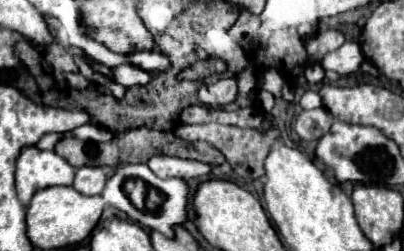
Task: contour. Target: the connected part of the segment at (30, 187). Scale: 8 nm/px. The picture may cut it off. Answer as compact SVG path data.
M34 144L24 146L16 160L16 190L26 206L32 194L48 186L72 186L74 168L54 150L40 150Z

